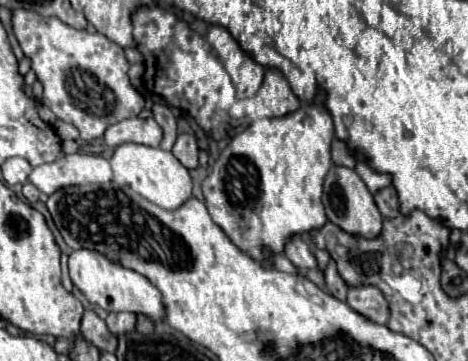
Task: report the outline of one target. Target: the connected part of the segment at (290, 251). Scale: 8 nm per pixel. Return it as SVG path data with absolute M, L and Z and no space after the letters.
M300 236L294 238L294 242L286 244L286 256L296 268L318 268L316 256L312 254L306 240L302 240Z

